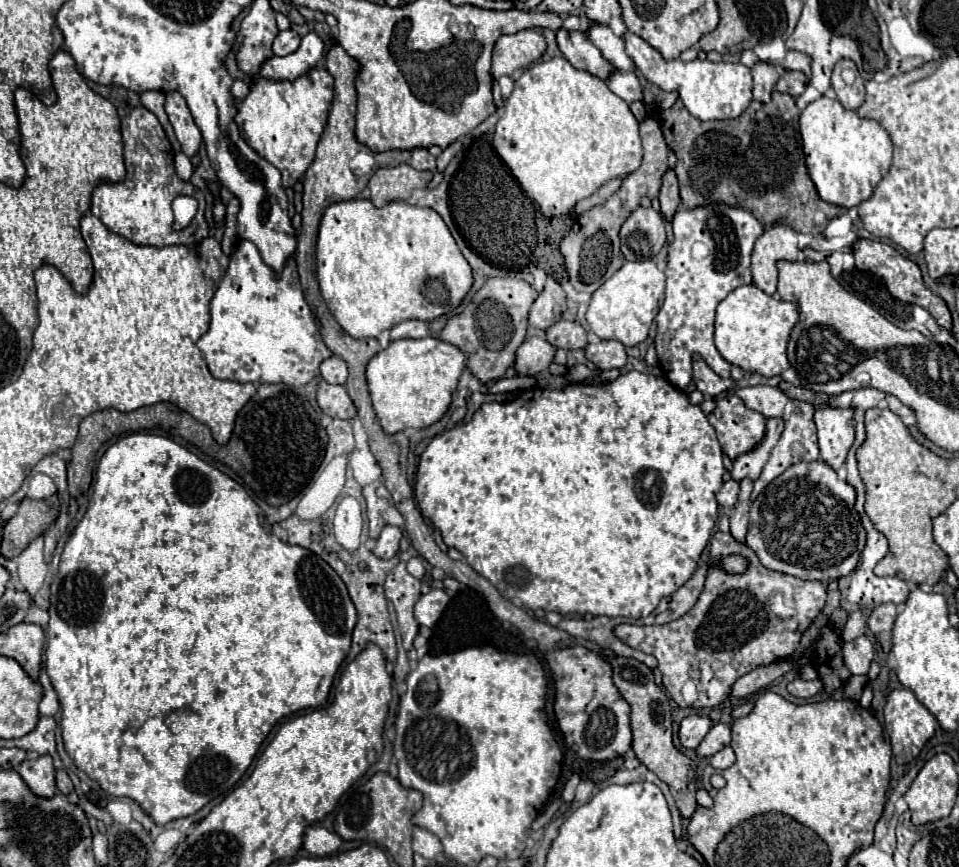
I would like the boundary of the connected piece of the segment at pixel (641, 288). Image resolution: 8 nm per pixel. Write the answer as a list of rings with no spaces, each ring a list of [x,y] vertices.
[[[625,261],[591,297],[587,309],[587,323],[599,339],[617,339],[625,347],[639,345],[647,339],[649,327],[655,321],[659,307],[663,307],[665,273],[655,261]]]

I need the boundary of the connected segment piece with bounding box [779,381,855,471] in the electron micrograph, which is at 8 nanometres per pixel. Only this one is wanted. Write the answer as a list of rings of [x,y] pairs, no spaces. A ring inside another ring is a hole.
[[[781,381],[779,389],[785,391],[791,399],[797,401],[805,401],[813,407],[815,411],[815,425],[817,425],[817,435],[819,435],[819,449],[821,449],[821,459],[833,467],[835,471],[845,463],[847,453],[855,441],[855,429],[853,429],[853,413],[851,407],[831,407],[831,395],[823,395],[823,393],[815,393],[815,391],[807,391],[805,387],[797,387],[789,381]]]

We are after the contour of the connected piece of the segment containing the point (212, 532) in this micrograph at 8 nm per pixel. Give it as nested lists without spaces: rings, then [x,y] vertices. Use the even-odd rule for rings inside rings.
[[[131,433],[127,437],[123,437],[121,441],[117,441],[115,445],[111,445],[105,455],[101,457],[99,465],[97,465],[97,483],[95,483],[95,491],[93,491],[93,497],[89,501],[89,507],[87,507],[87,513],[85,517],[81,519],[81,523],[73,529],[73,533],[69,535],[65,547],[63,547],[63,553],[61,553],[61,571],[57,571],[53,583],[51,583],[51,607],[49,607],[49,625],[47,625],[47,651],[45,651],[45,669],[47,669],[47,675],[51,679],[51,685],[53,689],[57,691],[59,695],[59,703],[61,703],[61,709],[63,709],[63,719],[61,719],[61,729],[63,729],[63,741],[65,741],[65,751],[69,753],[69,757],[75,761],[75,765],[85,771],[87,775],[95,780],[99,786],[110,795],[117,795],[117,797],[129,797],[133,801],[137,801],[151,817],[157,825],[165,825],[169,821],[175,821],[175,819],[181,819],[181,817],[189,817],[193,813],[197,813],[203,805],[207,805],[209,801],[213,801],[215,797],[231,791],[235,787],[235,783],[245,775],[245,771],[249,769],[251,761],[255,759],[261,743],[265,741],[265,737],[271,733],[271,729],[283,719],[287,717],[289,713],[297,713],[297,711],[303,711],[303,709],[311,709],[311,707],[321,707],[327,703],[327,697],[329,697],[329,689],[331,689],[331,683],[333,683],[333,677],[341,665],[341,661],[345,659],[345,655],[349,653],[349,647],[351,647],[351,631],[355,627],[355,621],[357,621],[357,613],[355,613],[355,605],[351,603],[349,599],[349,593],[347,593],[347,587],[345,583],[341,581],[341,577],[323,561],[323,585],[321,585],[321,557],[311,553],[309,549],[303,549],[303,547],[291,547],[287,543],[281,543],[273,533],[271,533],[271,525],[263,519],[263,511],[259,505],[255,505],[255,501],[247,495],[247,491],[237,483],[233,481],[231,477],[227,477],[225,473],[221,473],[219,469],[211,467],[209,463],[201,461],[197,455],[193,455],[191,451],[183,449],[179,443],[167,439],[167,437],[161,437],[161,435],[147,435],[147,433]],[[185,719],[189,721],[189,727],[187,731],[189,733],[181,733],[181,725],[185,723]]]

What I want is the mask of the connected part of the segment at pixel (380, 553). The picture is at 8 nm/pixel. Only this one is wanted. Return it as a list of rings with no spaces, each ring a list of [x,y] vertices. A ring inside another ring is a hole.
[[[387,525],[381,531],[379,539],[377,539],[373,555],[379,557],[379,559],[391,559],[391,557],[395,557],[397,551],[399,551],[399,541],[401,541],[401,529]]]

